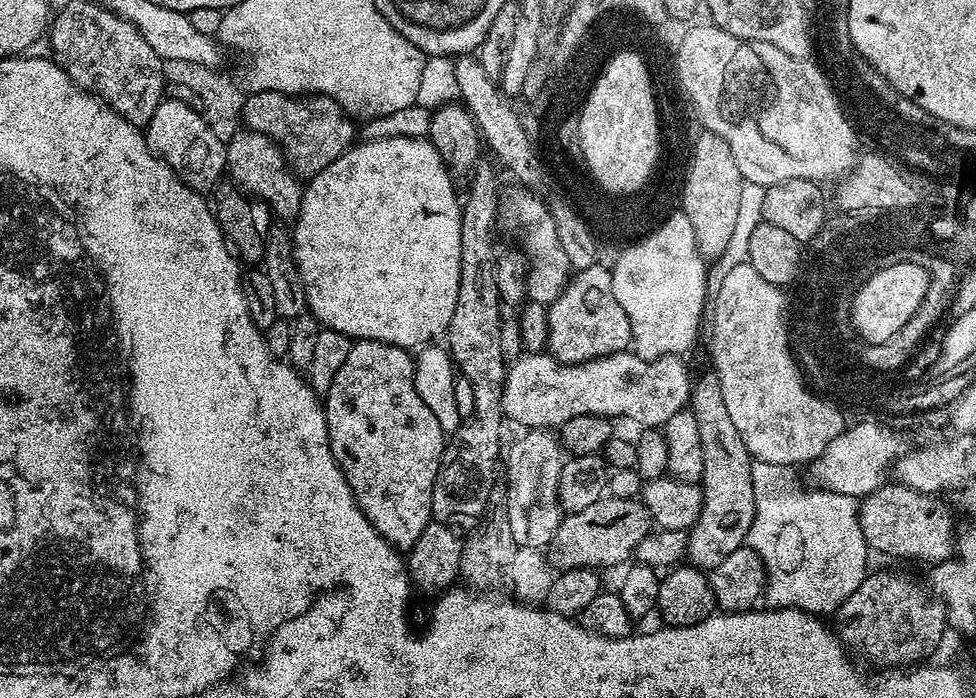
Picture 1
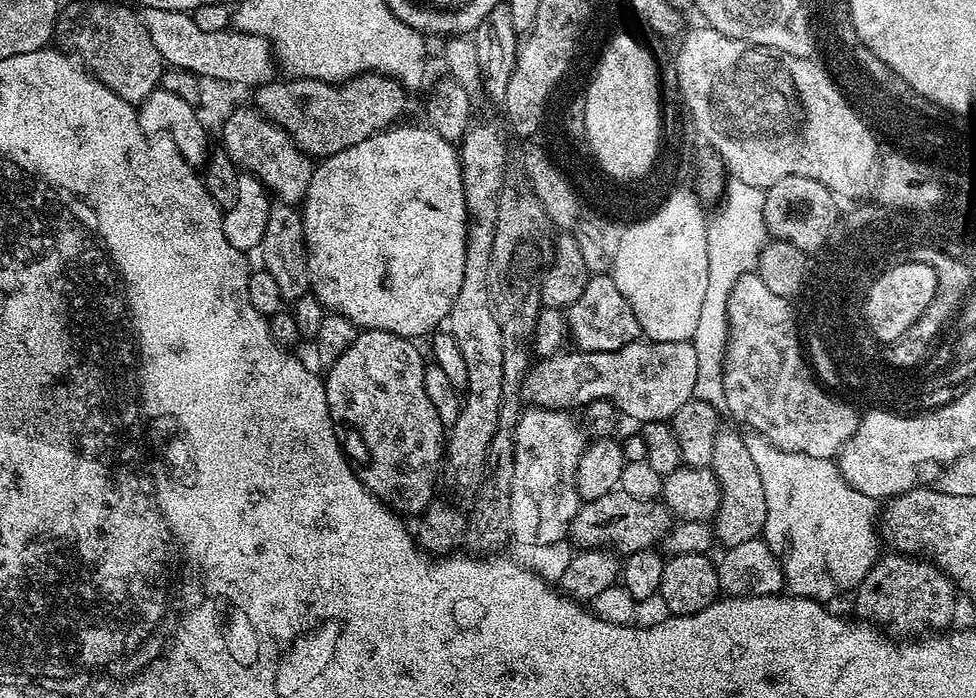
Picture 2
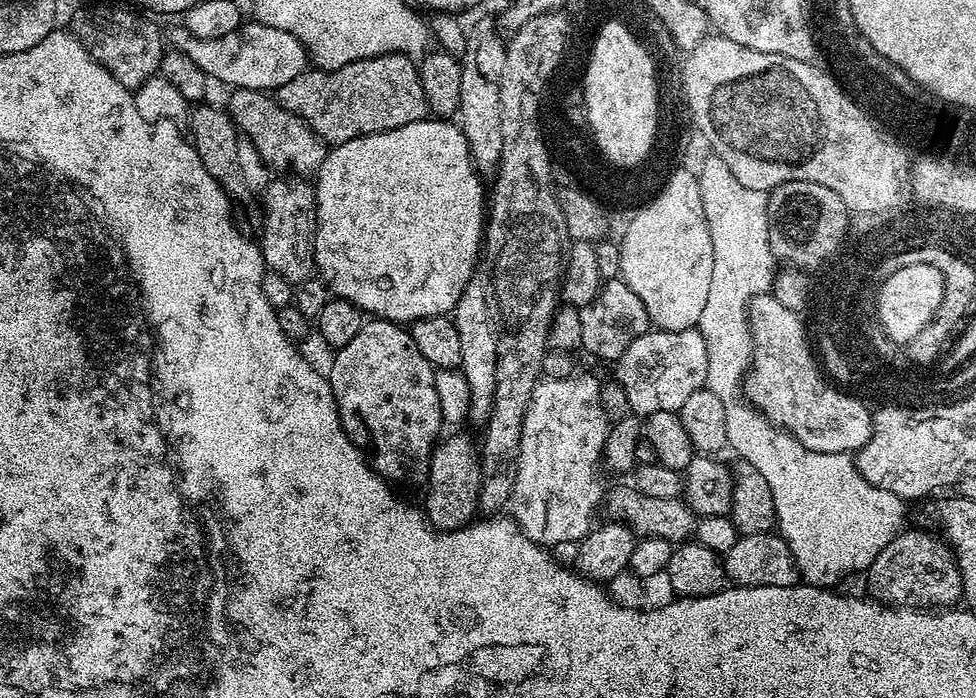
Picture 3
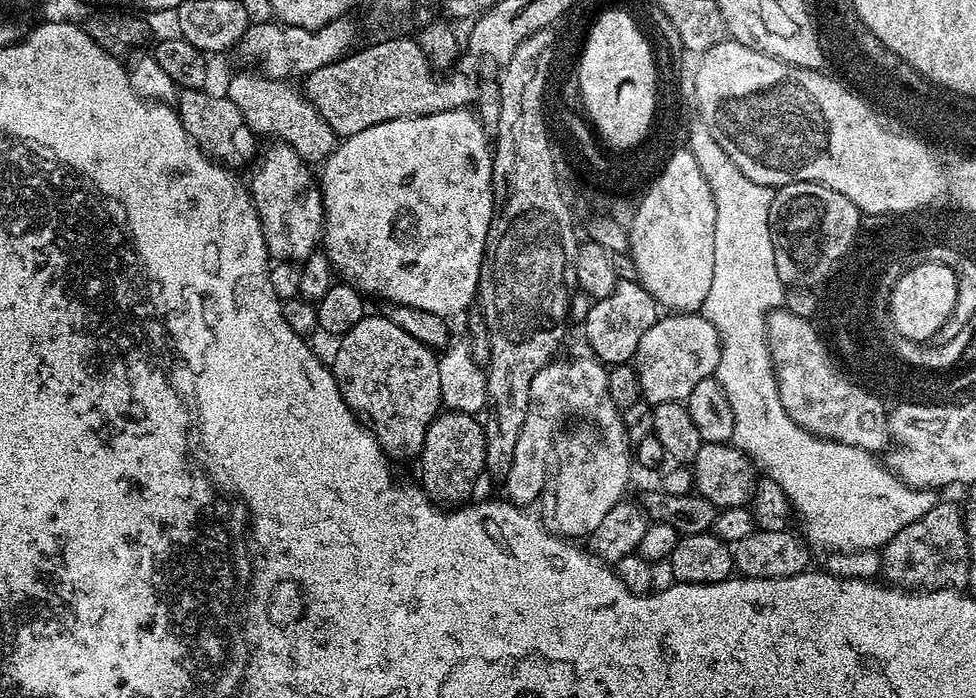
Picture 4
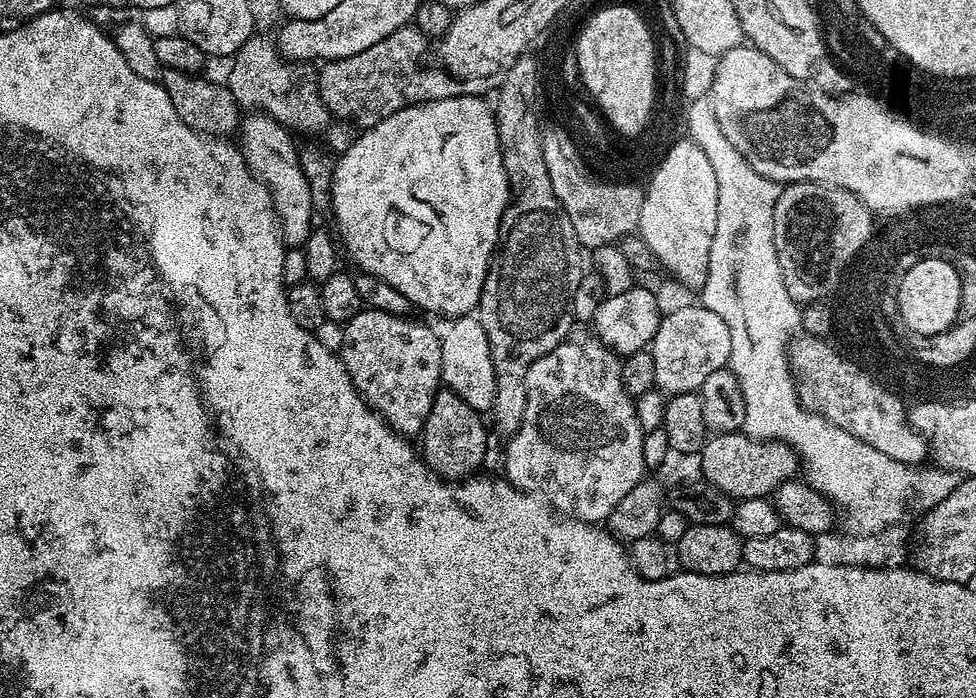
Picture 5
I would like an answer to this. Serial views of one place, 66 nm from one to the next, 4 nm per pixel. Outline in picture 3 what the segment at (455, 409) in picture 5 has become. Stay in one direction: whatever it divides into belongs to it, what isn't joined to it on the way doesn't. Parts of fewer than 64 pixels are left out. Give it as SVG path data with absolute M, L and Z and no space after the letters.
M446 436L432 449L426 477L428 493L424 496L422 511L433 528L442 532L454 532L458 528L465 528L466 525L473 523L478 512L480 453L477 441L472 441L470 437Z

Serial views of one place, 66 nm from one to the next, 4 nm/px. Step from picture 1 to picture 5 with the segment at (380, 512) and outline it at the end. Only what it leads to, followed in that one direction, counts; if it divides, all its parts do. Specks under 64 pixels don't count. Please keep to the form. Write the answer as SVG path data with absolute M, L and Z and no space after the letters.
M365 307L354 318L343 325L344 337L340 340L338 355L350 374L352 384L359 390L369 408L380 419L405 438L419 437L424 431L426 414L430 414L430 406L434 406L436 393L442 387L442 346L440 336L428 324L420 320L412 320L408 316L395 316L382 310Z

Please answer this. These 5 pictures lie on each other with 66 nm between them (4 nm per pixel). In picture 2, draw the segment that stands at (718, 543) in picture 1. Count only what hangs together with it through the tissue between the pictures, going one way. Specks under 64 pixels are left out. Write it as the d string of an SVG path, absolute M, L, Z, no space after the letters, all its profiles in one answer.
M728 426L721 427L714 438L714 452L711 462L712 473L716 475L716 481L720 487L720 505L714 517L714 536L721 540L724 548L739 546L741 542L750 542L757 539L764 531L766 520L766 494L762 491L762 474L754 466L750 458L750 450L746 450L744 436L741 433L731 432Z

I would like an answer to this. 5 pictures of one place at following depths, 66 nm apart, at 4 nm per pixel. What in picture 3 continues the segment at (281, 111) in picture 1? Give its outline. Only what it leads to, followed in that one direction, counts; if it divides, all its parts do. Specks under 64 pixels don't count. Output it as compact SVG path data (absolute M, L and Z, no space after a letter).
M400 52L350 62L341 68L309 67L307 71L298 74L296 78L277 89L274 98L283 108L307 122L314 130L314 134L322 137L329 146L350 142L354 138L369 136L375 132L394 130L398 126L406 126L410 122L425 119L429 115L428 99L424 96L417 65L413 57L404 56Z

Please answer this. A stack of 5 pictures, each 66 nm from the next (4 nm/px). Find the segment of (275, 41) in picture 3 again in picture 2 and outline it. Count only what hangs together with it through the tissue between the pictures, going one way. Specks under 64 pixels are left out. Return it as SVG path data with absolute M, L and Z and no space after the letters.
M145 8L142 19L151 34L159 56L173 68L181 68L199 78L218 78L257 88L275 77L276 59L273 45L260 35L247 35L227 28L222 31L201 30L191 13Z

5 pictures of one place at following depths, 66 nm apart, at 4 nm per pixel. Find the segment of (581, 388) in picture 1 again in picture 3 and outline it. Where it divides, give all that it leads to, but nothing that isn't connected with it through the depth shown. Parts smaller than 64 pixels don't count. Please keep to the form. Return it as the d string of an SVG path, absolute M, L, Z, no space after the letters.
M699 327L661 332L643 332L614 362L614 380L620 384L629 399L635 415L643 418L658 410L679 412L682 402L704 387L706 378L706 342Z

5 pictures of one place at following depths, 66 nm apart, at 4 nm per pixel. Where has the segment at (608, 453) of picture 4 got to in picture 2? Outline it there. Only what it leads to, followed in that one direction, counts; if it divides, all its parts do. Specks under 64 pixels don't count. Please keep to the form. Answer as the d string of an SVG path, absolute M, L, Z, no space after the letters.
M535 406L529 407L527 410L521 411L520 420L516 423L515 433L516 441L514 442L514 486L510 490L510 522L508 523L510 529L510 536L513 541L517 540L520 544L525 544L528 548L548 548L551 544L556 544L560 539L567 537L570 532L570 525L573 518L578 514L580 505L582 503L580 495L576 493L576 486L574 477L576 475L576 467L578 460L582 458L584 449L586 447L585 429L582 427L581 421L572 417L573 413L568 410L561 410L558 408L537 408Z

